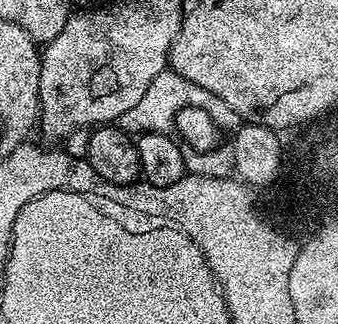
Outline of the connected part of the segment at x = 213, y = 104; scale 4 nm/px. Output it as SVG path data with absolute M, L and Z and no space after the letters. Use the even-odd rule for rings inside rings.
M166 67L155 79L151 80L151 85L143 94L143 99L135 104L129 111L124 111L120 117L120 128L130 135L140 135L142 133L169 133L176 126L179 111L187 107L202 109L222 130L232 130L238 124L239 118L223 99L211 95L211 91L203 91L203 87L195 87L183 75L173 72ZM234 124L234 125L233 125ZM233 125L233 126L232 126Z

